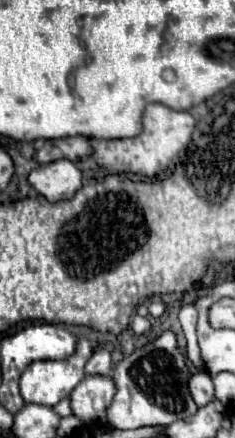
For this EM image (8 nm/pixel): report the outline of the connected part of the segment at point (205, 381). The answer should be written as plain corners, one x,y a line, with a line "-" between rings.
195,372
189,376
189,392
195,400
197,406
205,406
207,402
211,402
213,396
213,382
211,376
207,372

